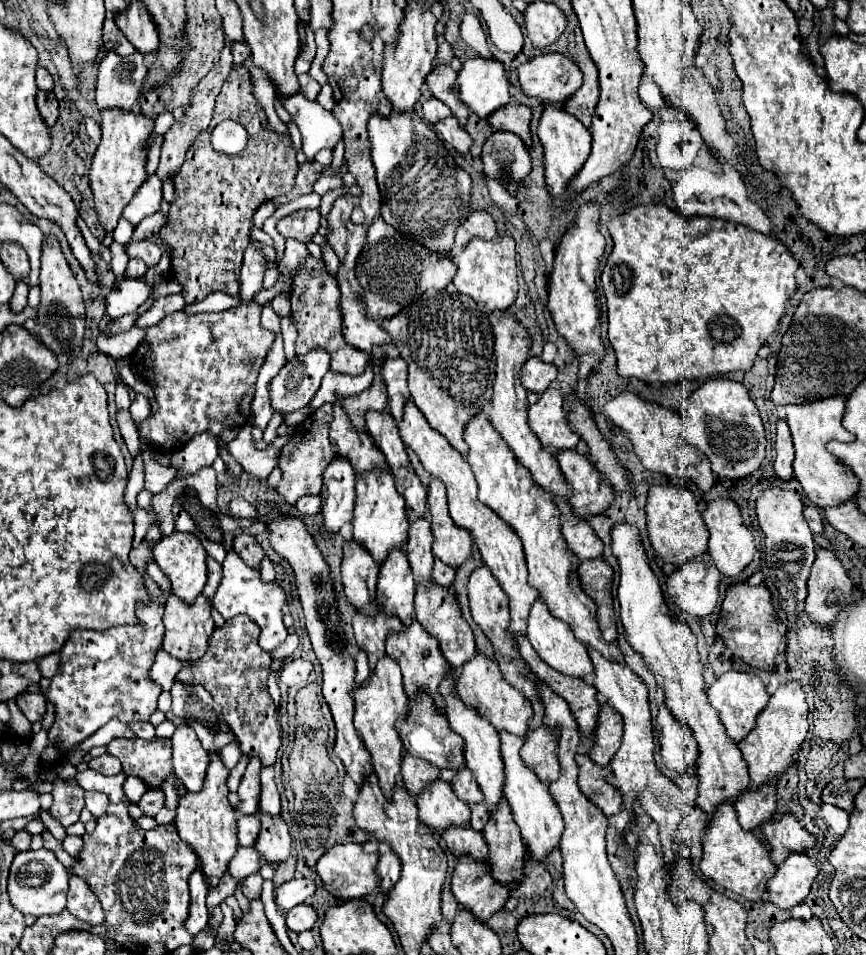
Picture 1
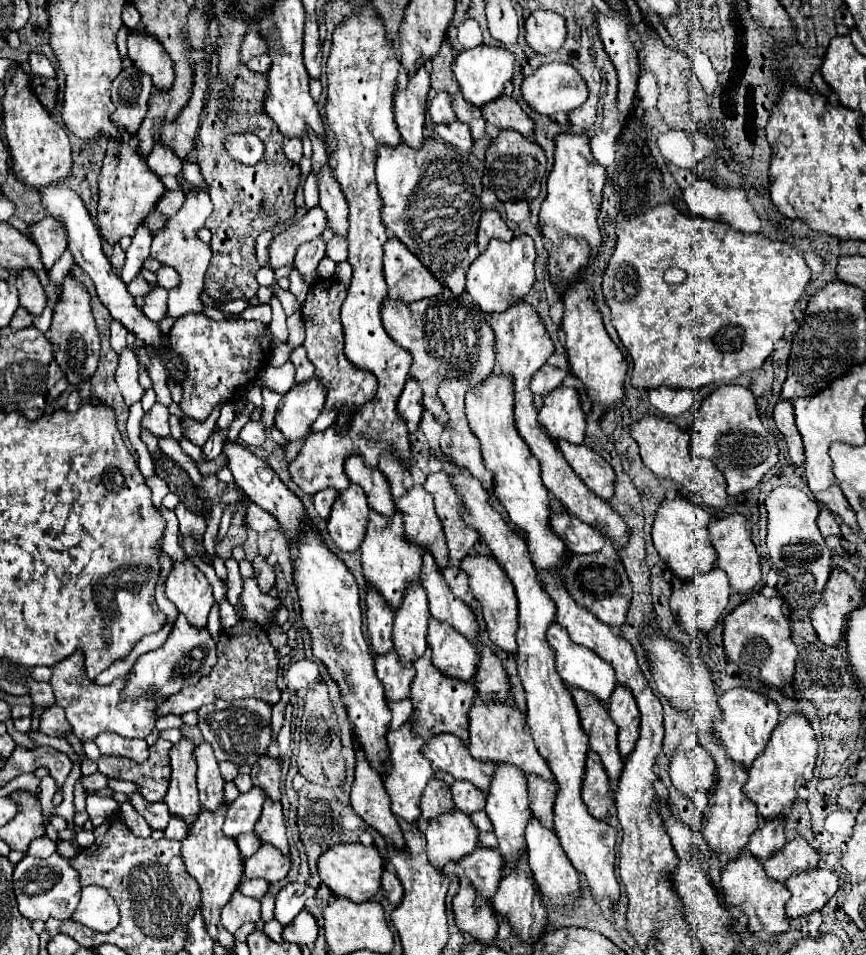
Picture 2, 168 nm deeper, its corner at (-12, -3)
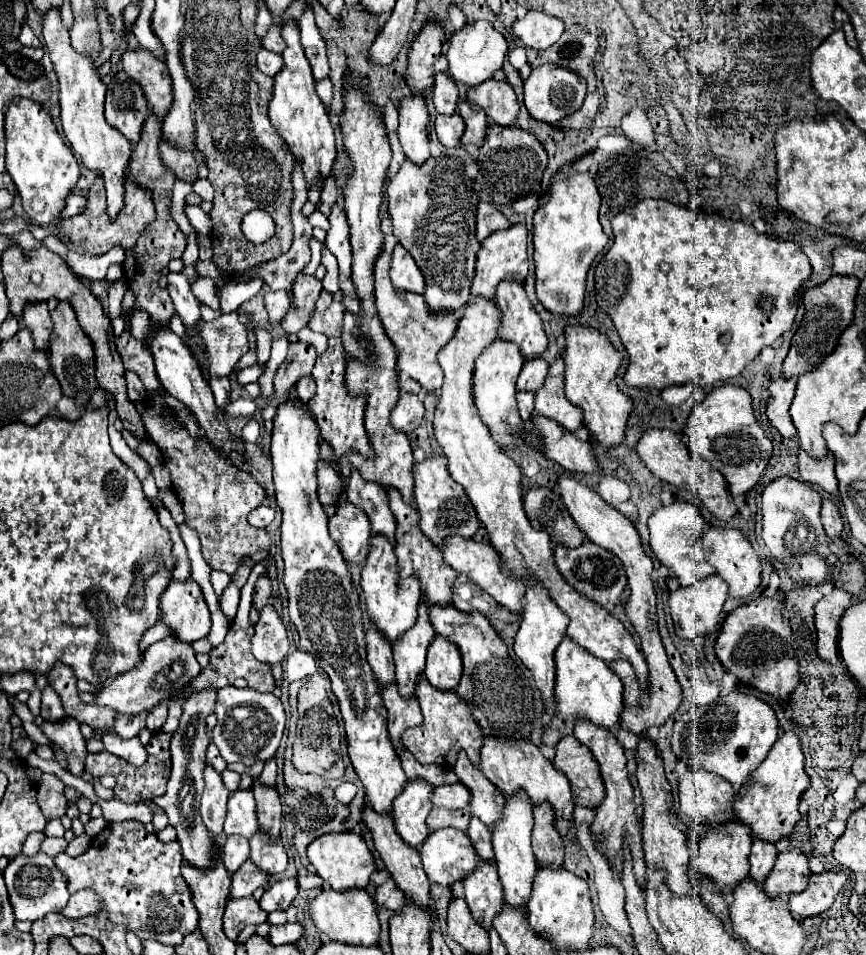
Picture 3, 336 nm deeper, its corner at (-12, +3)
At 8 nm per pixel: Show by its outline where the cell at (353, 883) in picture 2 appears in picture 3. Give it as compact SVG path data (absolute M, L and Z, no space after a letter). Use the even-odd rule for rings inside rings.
M326 833L314 839L308 845L308 859L316 867L316 873L324 879L326 889L334 891L350 891L350 889L364 889L370 881L370 875L376 871L374 857L366 847L364 839L356 833Z

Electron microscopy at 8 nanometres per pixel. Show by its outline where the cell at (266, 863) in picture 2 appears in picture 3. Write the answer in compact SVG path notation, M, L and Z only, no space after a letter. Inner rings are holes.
M246 861L238 873L232 875L232 885L230 885L230 899L242 899L242 897L250 897L254 889L264 887L268 883L268 875L258 871L258 867L254 867L250 861Z

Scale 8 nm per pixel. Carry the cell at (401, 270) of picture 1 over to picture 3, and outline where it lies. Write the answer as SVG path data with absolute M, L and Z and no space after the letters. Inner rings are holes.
M402 245L394 247L390 279L392 279L392 285L400 291L412 291L412 293L424 291L424 277L416 261L410 257L410 253Z

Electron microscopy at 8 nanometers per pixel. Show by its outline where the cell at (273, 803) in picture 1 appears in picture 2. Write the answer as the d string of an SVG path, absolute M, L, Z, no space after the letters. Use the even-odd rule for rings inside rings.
M272 799L264 801L262 817L256 823L254 833L260 837L262 843L272 843L282 853L288 853L288 839L286 839L286 817L282 803L274 803Z

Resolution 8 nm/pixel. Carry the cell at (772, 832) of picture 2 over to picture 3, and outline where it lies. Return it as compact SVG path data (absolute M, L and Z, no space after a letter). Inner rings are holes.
M756 839L752 843L752 853L750 853L750 879L756 885L762 885L766 881L768 873L774 867L776 855L778 855L778 851L776 851L774 843L766 843L766 841L760 841L760 839Z

